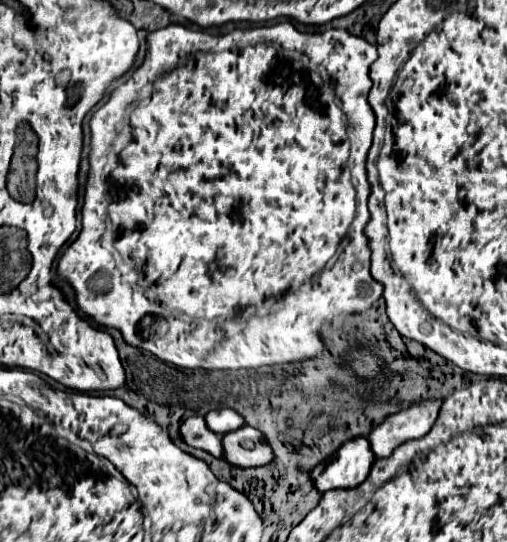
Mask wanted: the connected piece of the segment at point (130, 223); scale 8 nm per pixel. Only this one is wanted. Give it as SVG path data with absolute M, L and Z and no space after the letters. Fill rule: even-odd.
M289 20L269 27L244 30L236 28L223 36L211 34L206 30L195 32L181 24L168 24L166 28L148 32L146 44L148 46L146 46L144 62L132 72L132 75L129 75L126 82L111 93L108 102L100 110L96 110L90 120L92 140L102 140L102 144L90 144L90 156L88 156L90 170L86 178L84 204L80 210L82 230L60 258L56 268L58 276L64 278L66 284L70 284L70 288L74 290L76 304L84 314L92 316L98 324L120 330L130 346L144 348L154 356L158 356L160 360L180 368L238 370L238 368L258 368L264 364L300 362L318 356L326 348L326 338L322 330L332 326L332 320L336 316L364 312L372 304L376 304L384 292L384 286L378 280L374 280L370 274L370 248L368 248L368 236L364 234L364 228L370 222L370 212L368 212L370 182L366 174L366 154L372 146L374 126L376 126L374 112L368 104L368 92L372 88L372 80L368 72L372 62L378 58L376 46L342 28L326 30L326 32L302 33ZM300 54L306 56L300 59ZM316 70L324 70L328 76L334 76L334 80L338 80L338 98L342 100L342 108L338 106L336 90L332 88L330 80L322 80ZM149 85L152 85L152 94L148 98L139 100L141 90ZM346 116L350 116L350 140L348 140ZM350 150L352 150L352 158L348 160ZM346 162L352 176L346 170ZM346 234L350 236L350 242L346 242L346 246L338 254L338 262L328 264L336 254L340 242L346 238ZM102 272L104 272L104 282L90 282L90 280L98 280L96 276ZM122 272L134 272L134 284L122 284L122 280L118 280ZM146 314L164 318L168 322L168 332L162 334L160 338L142 338L140 320Z

